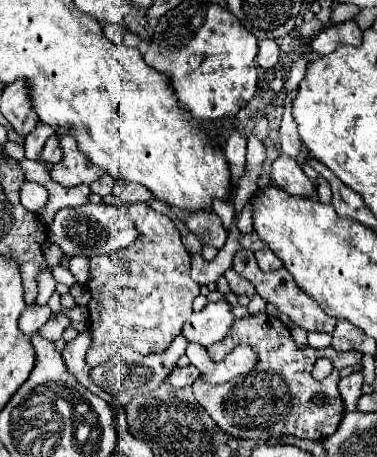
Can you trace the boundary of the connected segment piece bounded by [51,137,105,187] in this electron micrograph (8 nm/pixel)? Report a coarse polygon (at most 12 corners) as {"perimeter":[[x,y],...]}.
{"perimeter":[[59,137],[63,159],[51,179],[63,187],[91,185],[105,175],[79,151],[73,137]]}

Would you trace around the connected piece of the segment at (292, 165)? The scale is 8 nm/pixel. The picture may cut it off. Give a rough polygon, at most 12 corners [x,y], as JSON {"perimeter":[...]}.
{"perimeter":[[279,155],[271,173],[291,195],[317,195],[295,157]]}

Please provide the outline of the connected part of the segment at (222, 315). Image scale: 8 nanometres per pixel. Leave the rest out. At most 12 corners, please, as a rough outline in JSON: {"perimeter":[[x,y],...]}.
{"perimeter":[[227,301],[207,303],[183,325],[203,347],[221,341],[233,313]]}

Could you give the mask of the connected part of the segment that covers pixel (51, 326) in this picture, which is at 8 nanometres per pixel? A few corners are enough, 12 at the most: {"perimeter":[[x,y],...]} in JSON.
{"perimeter":[[53,313],[39,329],[41,337],[57,341],[71,319],[63,313]]}

